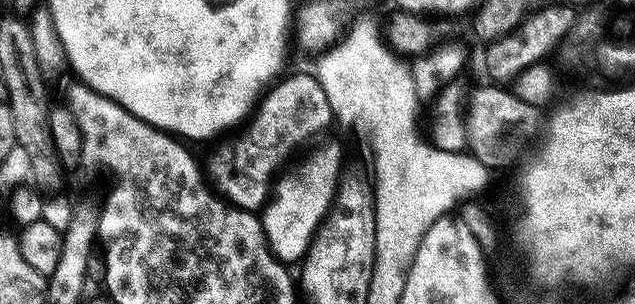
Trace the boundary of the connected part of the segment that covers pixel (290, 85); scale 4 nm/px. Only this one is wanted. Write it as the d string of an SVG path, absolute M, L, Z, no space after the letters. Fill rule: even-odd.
M315 73L290 74L267 91L251 119L252 128L233 148L232 155L223 158L216 154L212 158L210 178L215 189L231 205L238 206L241 210L263 211L274 190L276 169L299 146L306 145L311 138L318 137L328 125L333 125L330 100L326 100L326 92L322 92L322 84Z

